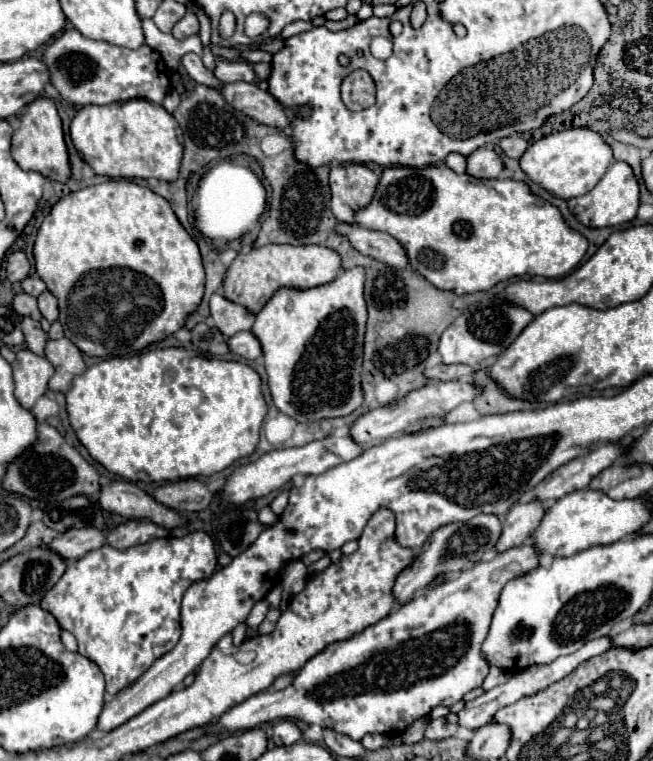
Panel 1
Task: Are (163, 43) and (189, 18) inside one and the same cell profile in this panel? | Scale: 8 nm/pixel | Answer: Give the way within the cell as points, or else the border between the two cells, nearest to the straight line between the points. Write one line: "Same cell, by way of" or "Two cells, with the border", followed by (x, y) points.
Two cells, with the border (171, 33), (177, 40), (185, 40), (185, 38), (188, 38), (189, 36), (197, 35)

